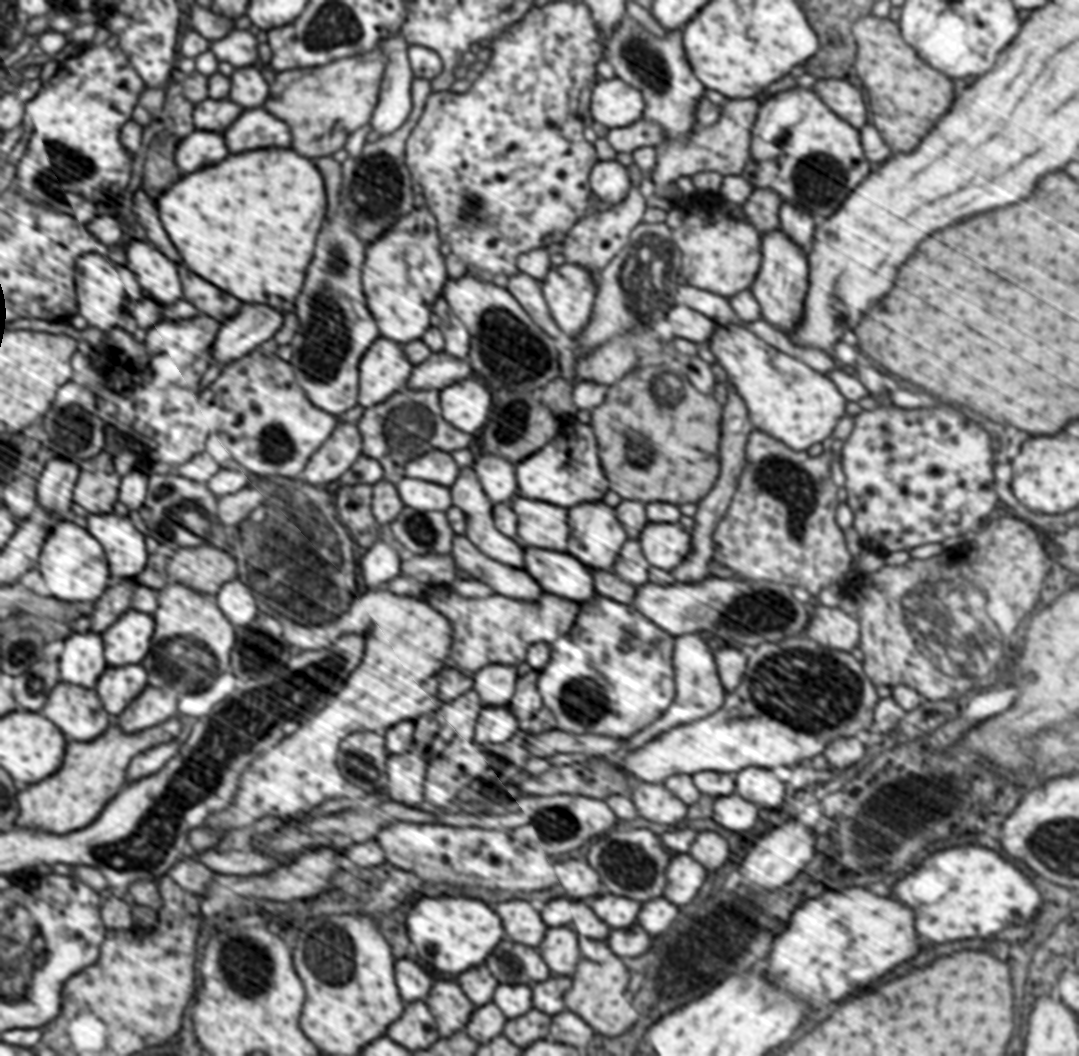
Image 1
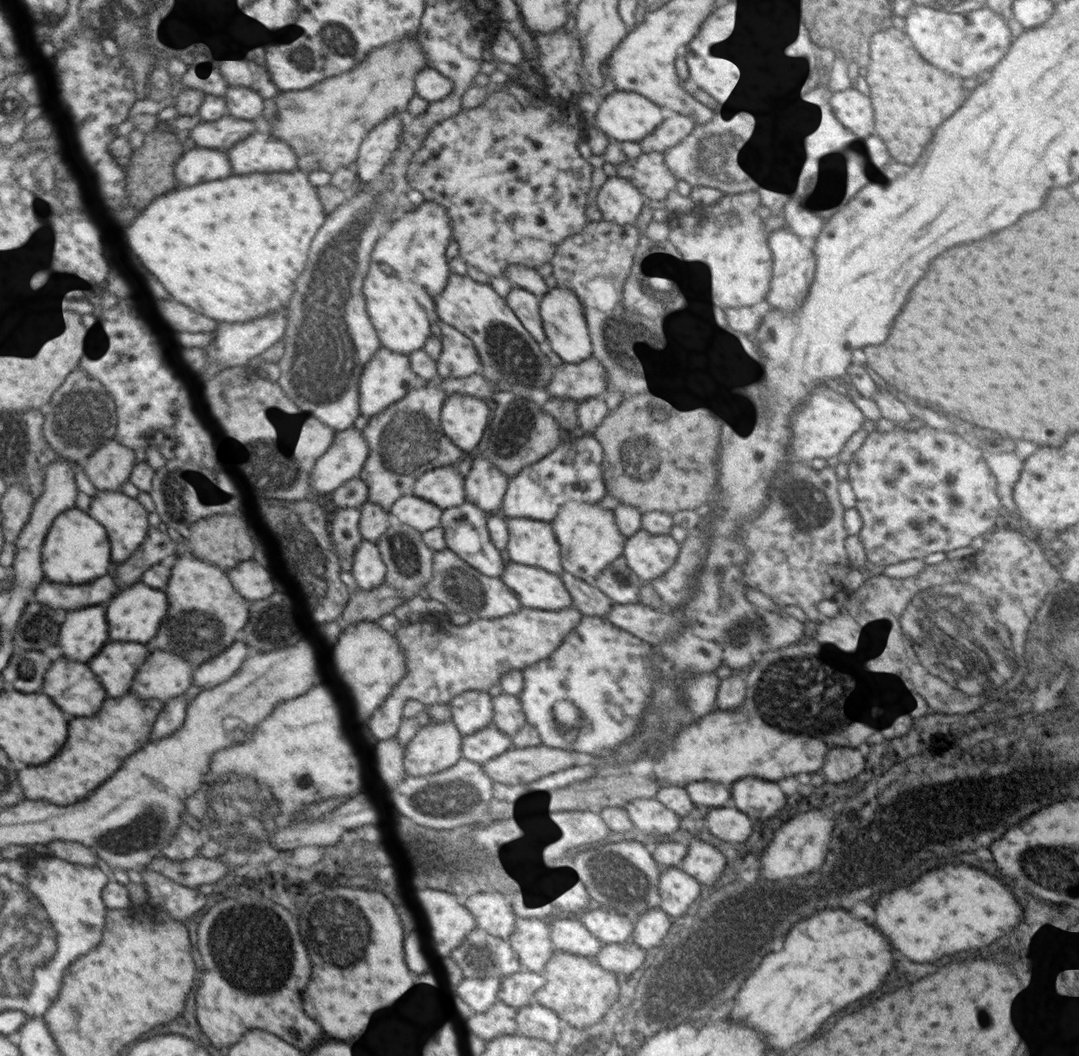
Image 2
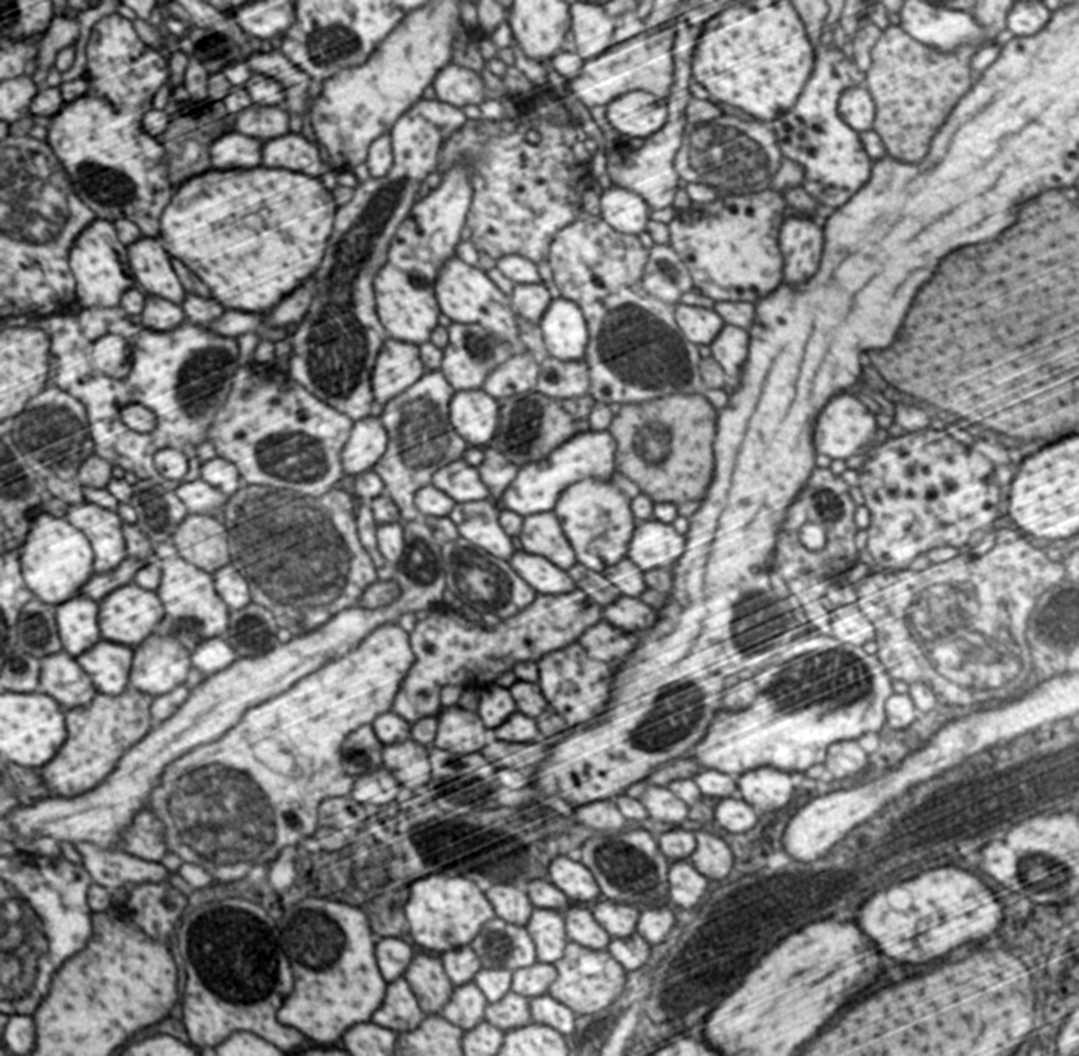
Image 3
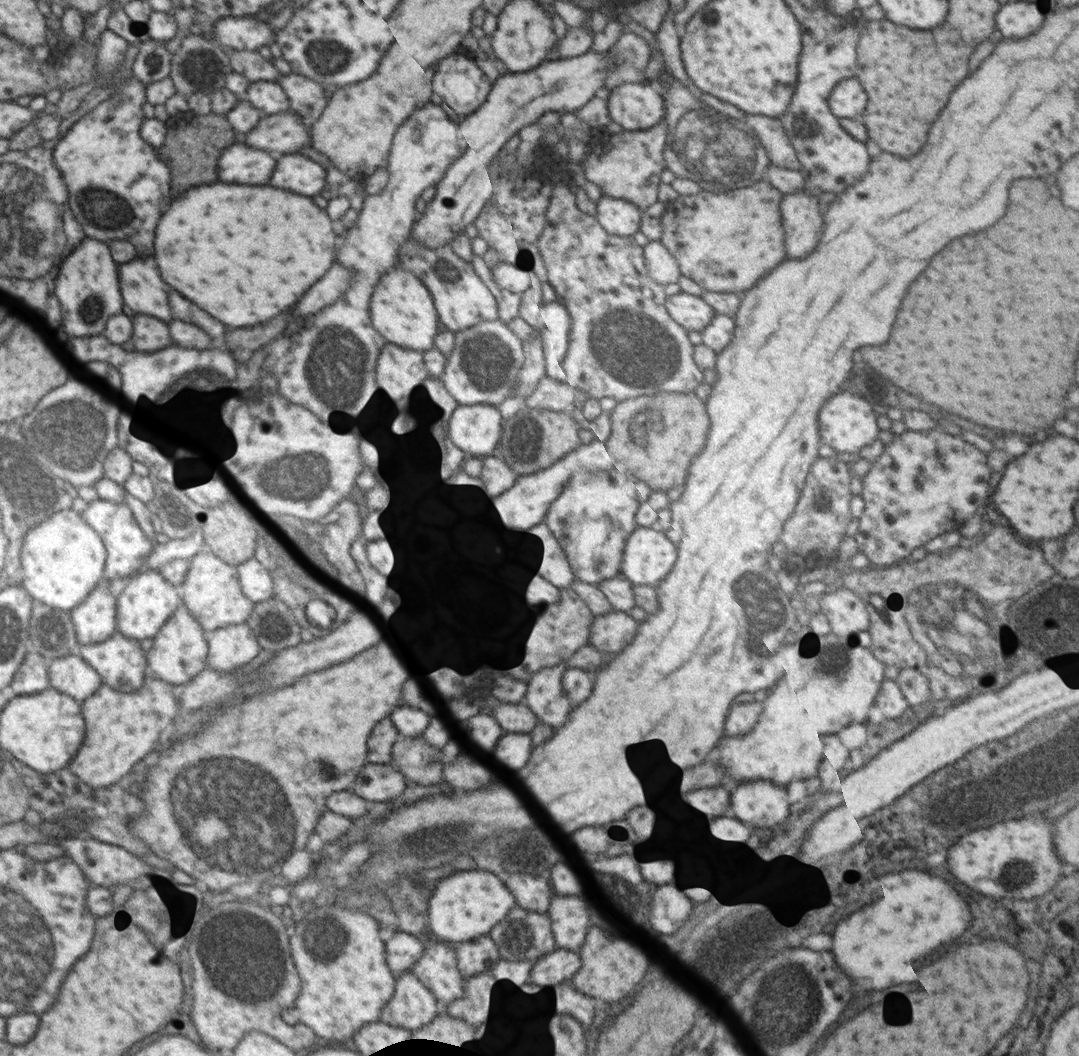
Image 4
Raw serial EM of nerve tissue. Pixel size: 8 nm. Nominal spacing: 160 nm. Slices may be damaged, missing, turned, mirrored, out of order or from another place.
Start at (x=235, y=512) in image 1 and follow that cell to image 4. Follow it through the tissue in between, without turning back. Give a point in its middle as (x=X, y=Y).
(x=210, y=494)

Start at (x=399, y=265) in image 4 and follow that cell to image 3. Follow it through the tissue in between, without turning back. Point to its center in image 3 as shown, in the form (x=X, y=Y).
(x=466, y=295)

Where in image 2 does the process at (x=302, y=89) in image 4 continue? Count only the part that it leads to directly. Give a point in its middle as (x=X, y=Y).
(x=238, y=71)

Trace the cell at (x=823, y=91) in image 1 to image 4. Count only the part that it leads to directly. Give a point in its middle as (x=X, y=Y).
(x=849, y=100)

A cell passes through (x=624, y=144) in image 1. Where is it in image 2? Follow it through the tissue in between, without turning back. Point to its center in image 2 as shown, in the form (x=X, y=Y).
(x=671, y=132)

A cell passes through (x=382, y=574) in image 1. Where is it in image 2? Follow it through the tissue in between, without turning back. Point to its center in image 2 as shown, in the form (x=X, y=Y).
(x=368, y=568)

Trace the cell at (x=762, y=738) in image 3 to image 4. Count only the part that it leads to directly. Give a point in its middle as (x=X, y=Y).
(x=816, y=688)

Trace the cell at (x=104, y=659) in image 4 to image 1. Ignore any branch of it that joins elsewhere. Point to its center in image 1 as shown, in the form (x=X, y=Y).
(x=117, y=687)

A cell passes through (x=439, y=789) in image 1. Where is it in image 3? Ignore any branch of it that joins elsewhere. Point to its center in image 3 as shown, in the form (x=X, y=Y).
(x=461, y=731)

